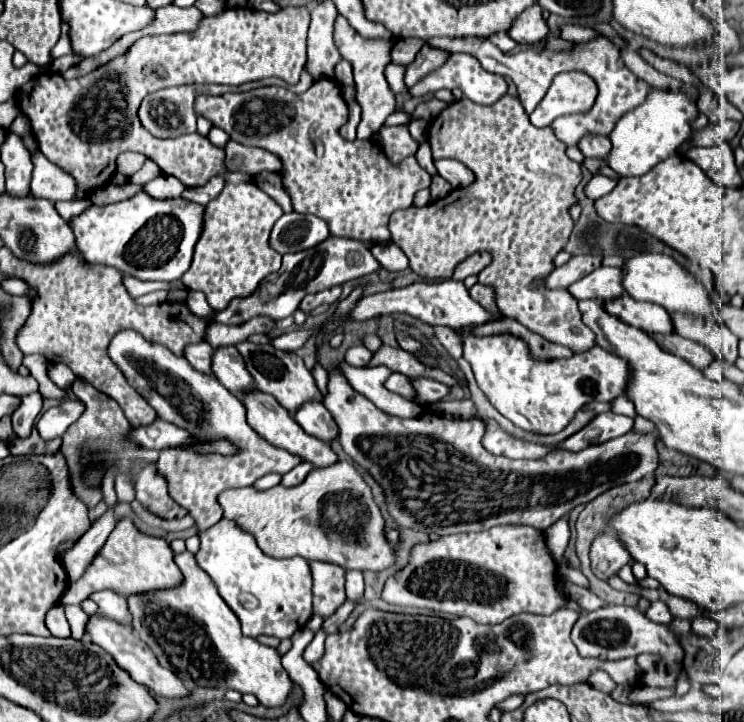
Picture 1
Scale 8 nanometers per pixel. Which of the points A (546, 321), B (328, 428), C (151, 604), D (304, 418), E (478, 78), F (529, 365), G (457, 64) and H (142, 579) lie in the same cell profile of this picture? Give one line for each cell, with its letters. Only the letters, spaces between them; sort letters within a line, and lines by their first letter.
A
B D
C
E G
F
H

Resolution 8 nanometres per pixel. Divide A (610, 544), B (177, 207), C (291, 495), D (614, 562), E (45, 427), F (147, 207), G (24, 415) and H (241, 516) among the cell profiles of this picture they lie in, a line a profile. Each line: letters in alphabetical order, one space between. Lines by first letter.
A D
B F
C H
E
G

